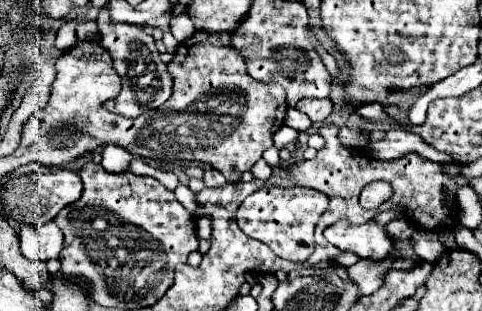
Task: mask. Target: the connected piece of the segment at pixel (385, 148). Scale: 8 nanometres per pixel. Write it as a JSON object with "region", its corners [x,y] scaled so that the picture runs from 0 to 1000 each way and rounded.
{"region":[[[836,415],[807,421],[799,434],[799,447],[782,453],[778,466],[766,466],[761,492],[770,505],[786,505],[786,518],[807,518],[807,511],[820,511],[820,505],[836,505],[836,492],[869,492],[873,505],[886,505],[894,518],[911,518],[911,524],[927,524],[927,531],[944,524],[936,498],[902,486],[890,466],[878,466],[878,453],[869,453],[869,441],[861,441],[857,428],[844,428]]]}

